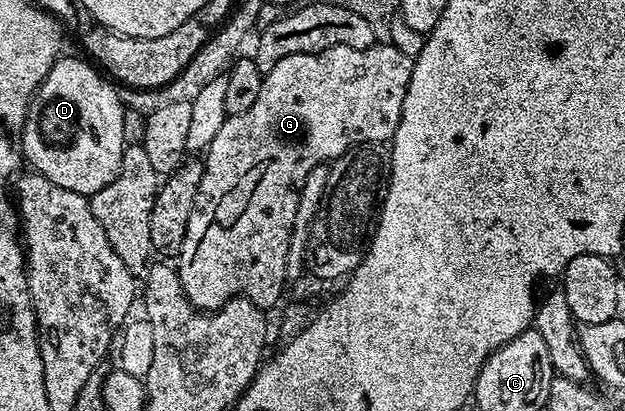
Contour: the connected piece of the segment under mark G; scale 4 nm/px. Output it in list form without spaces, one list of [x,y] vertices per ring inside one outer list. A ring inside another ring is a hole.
[[[376,43],[367,49],[334,45],[333,48],[320,53],[289,55],[278,61],[273,67],[273,71],[263,74],[261,91],[257,95],[257,100],[253,102],[253,107],[249,107],[249,111],[245,111],[245,115],[228,117],[227,122],[221,127],[221,131],[217,131],[217,139],[213,139],[211,146],[205,150],[203,178],[199,184],[197,199],[193,203],[193,215],[189,215],[189,231],[185,231],[185,243],[177,258],[181,287],[196,309],[214,311],[223,308],[225,303],[229,303],[235,297],[248,297],[257,308],[270,311],[282,299],[283,288],[289,285],[286,275],[286,260],[289,254],[294,215],[297,212],[299,189],[305,183],[306,176],[313,168],[336,161],[339,156],[356,145],[390,142],[391,136],[397,131],[397,123],[401,119],[401,107],[405,103],[407,84],[413,75],[414,66],[413,58],[404,55],[402,51],[397,51],[397,47],[393,47],[389,43],[383,43],[383,45]]]

